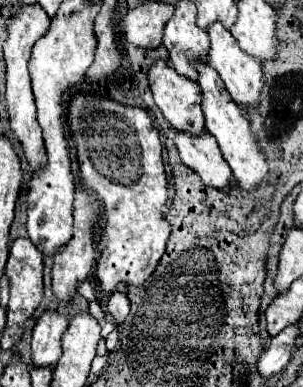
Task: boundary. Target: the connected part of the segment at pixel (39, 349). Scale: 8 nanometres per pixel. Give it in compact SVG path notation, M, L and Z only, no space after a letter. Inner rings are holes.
M45 311L33 327L31 357L37 367L53 367L61 357L61 335L65 333L69 319L57 311Z

